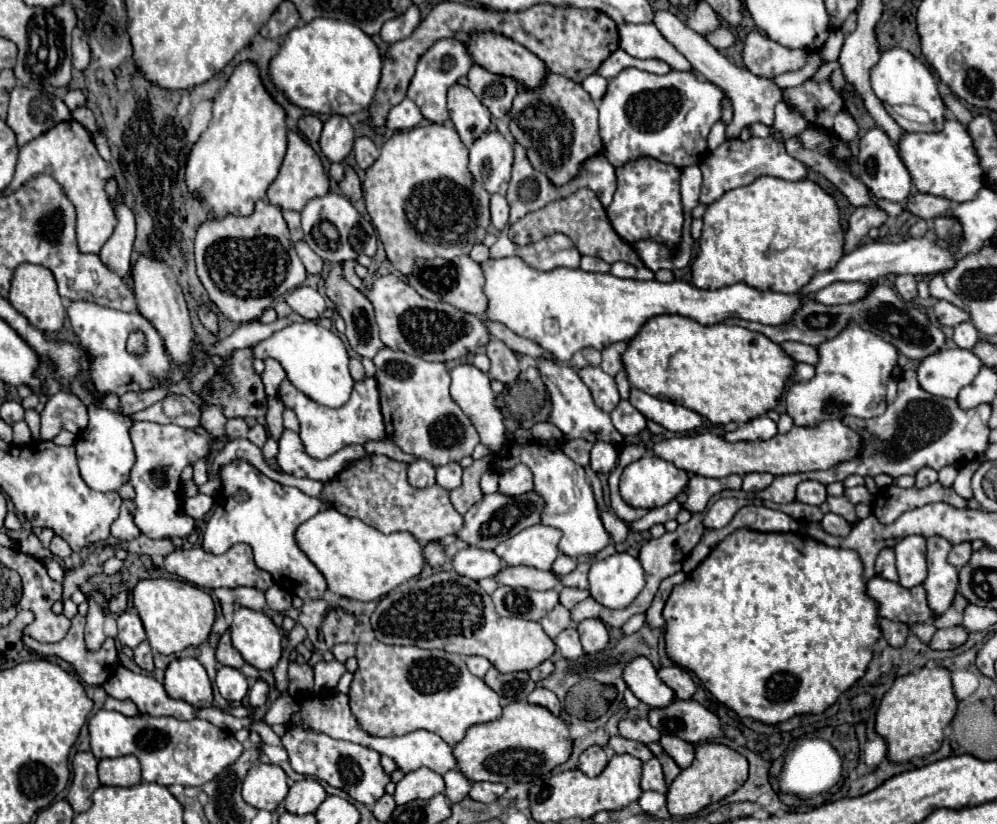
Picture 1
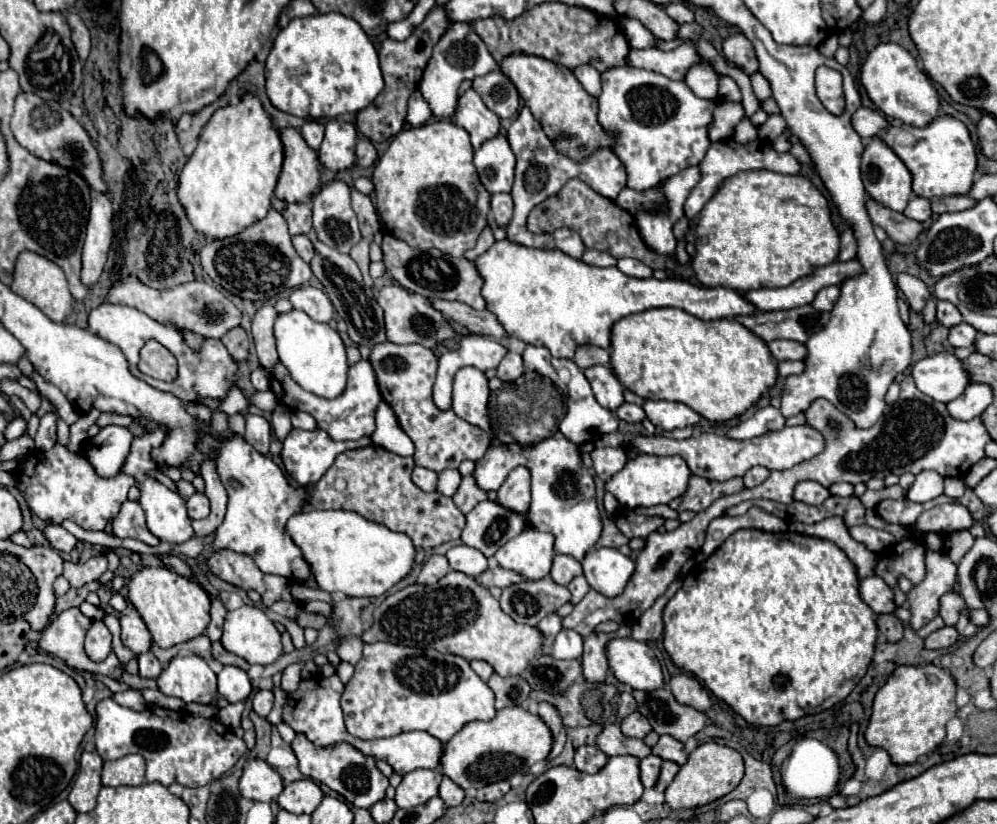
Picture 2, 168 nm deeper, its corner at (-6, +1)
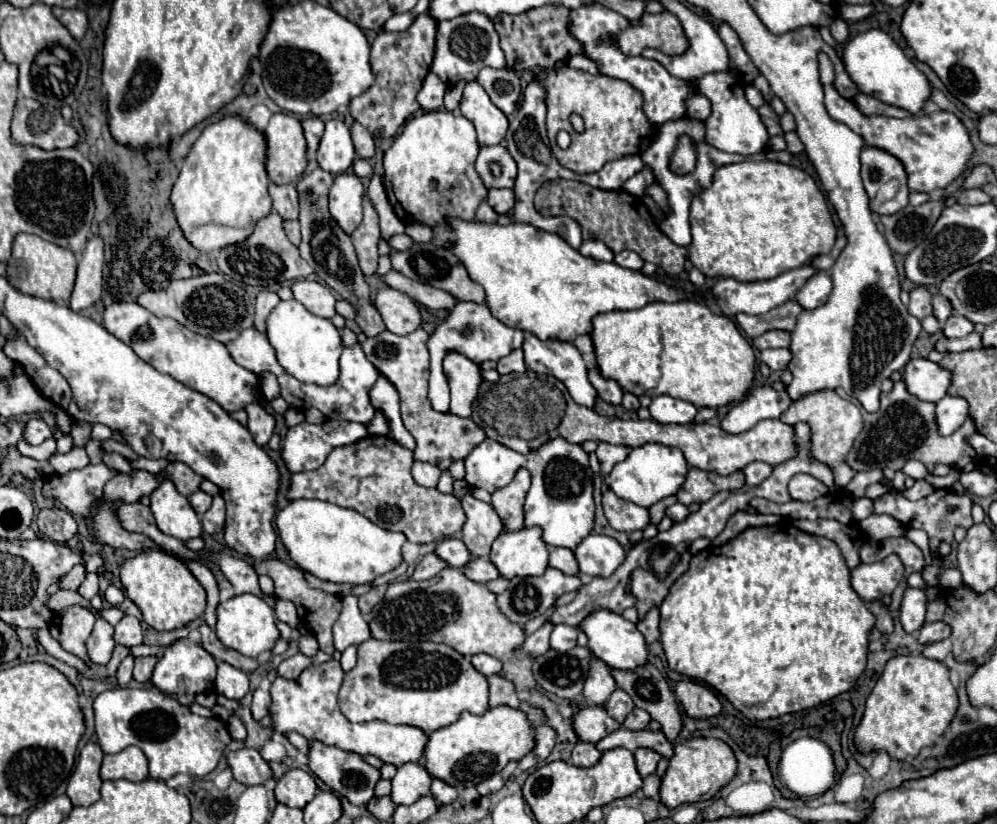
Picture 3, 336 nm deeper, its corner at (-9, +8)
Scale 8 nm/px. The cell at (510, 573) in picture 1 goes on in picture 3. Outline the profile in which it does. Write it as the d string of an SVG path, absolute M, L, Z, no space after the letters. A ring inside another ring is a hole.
M473 558L465 568L463 568L463 574L475 582L489 582L489 580L495 580L499 578L501 574L497 572L497 568L493 568L493 562L489 558Z

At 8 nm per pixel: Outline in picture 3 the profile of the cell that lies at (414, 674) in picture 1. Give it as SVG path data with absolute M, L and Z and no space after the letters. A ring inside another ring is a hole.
M369 638L357 648L357 666L345 674L339 706L353 724L381 720L417 726L431 734L453 724L465 710L471 714L487 712L489 684L463 654L447 644Z

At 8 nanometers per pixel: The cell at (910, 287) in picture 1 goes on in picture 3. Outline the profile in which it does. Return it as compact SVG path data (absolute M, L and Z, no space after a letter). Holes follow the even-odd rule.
M915 286L911 292L911 302L909 302L909 312L917 318L923 320L925 316L929 316L933 312L931 306L931 292L925 286Z

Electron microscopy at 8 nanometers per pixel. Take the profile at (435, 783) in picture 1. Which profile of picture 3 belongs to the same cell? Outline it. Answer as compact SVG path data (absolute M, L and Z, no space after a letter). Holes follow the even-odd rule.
M409 762L403 764L395 778L391 780L393 792L391 798L395 804L413 804L419 798L429 794L433 776L427 772L427 768L421 762Z

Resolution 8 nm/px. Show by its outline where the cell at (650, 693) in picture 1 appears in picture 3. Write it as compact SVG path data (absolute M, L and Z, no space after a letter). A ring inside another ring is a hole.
M599 610L595 614L589 614L581 622L581 628L589 636L591 652L599 660L609 664L611 668L615 668L615 670L637 670L649 662L649 650L647 650L647 642L643 638L643 634L635 628L635 624L627 622L623 616L613 614L609 610Z

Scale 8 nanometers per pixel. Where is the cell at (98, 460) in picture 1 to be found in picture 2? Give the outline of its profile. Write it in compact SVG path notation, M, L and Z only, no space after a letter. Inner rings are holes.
M108 425L100 429L94 439L86 441L84 455L90 465L98 471L98 475L114 477L116 473L120 473L122 463L126 461L132 439L134 437L126 427Z

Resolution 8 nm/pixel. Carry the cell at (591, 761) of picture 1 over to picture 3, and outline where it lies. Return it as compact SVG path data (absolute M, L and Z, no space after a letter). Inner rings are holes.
M577 742L577 746L573 748L573 754L571 754L571 762L575 766L595 766L599 762L599 758L601 758L601 752L591 742Z

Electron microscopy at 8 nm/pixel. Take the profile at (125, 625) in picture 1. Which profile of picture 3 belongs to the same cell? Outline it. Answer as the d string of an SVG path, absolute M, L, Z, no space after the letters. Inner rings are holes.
M125 614L121 618L121 622L115 626L115 642L121 644L121 646L137 646L137 644L143 644L143 630L141 630L141 620L135 618L135 616L129 616Z

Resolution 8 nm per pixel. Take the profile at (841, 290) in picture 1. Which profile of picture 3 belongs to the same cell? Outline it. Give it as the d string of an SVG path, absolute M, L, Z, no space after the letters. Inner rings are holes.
M817 272L795 296L795 300L805 308L805 310L811 310L811 308L819 308L821 304L825 304L825 300L829 298L829 292L831 292L833 284L829 280L829 274L827 272Z

